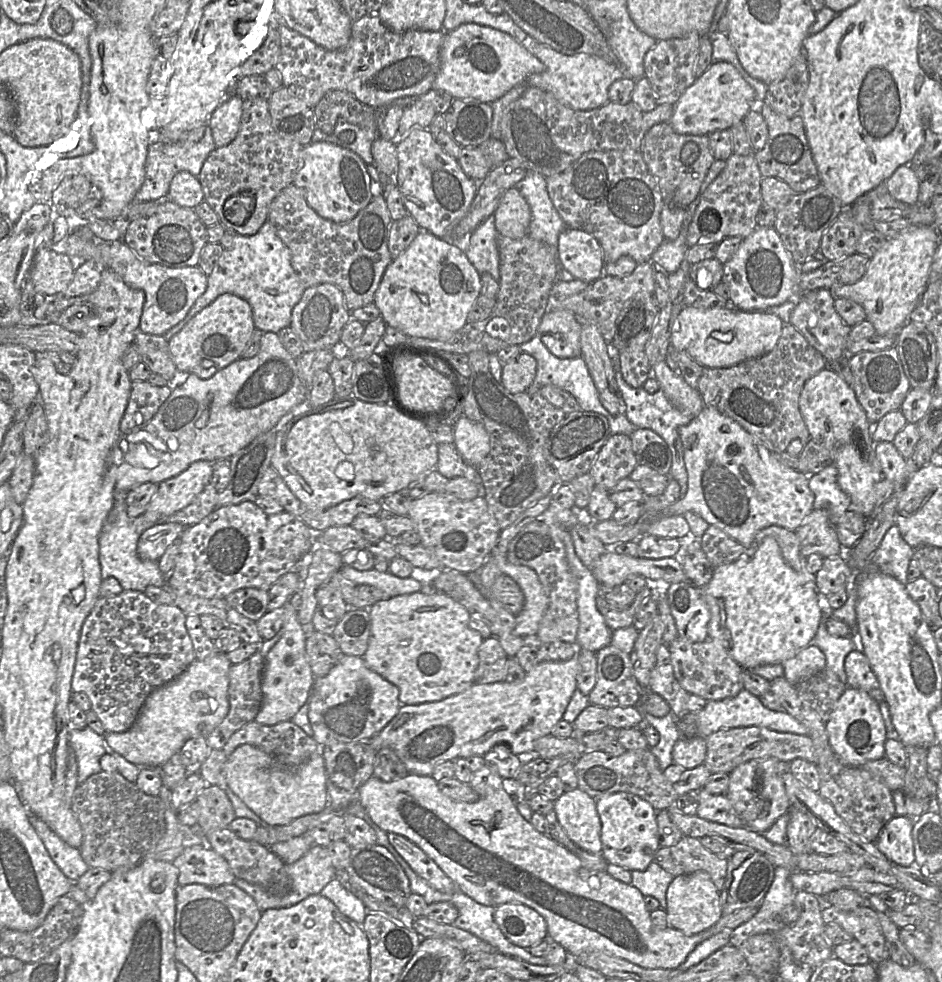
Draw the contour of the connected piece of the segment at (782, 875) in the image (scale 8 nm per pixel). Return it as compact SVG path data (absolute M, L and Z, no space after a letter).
M774 868L774 879L758 912L749 921L733 929L728 945L738 948L750 936L776 932L787 926L783 924L780 913L784 907L794 902L795 889L790 877L788 869Z

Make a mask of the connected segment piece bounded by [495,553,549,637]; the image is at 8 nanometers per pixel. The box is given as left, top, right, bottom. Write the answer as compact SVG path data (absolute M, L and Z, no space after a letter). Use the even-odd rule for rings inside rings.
M508 553L496 555L495 559L502 574L516 581L524 594L523 608L515 616L516 634L521 637L537 634L540 621L549 605L549 597L538 575L527 566L511 563L508 560Z

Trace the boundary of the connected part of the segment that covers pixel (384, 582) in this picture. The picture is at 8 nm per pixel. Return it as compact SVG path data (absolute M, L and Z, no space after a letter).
M346 564L341 568L344 577L358 585L368 584L386 592L390 597L420 592L423 581L415 577L400 578L390 572L379 572L375 568L360 571Z

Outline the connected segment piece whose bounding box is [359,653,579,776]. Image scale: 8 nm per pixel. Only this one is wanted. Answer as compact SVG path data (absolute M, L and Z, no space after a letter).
M577 653L567 661L546 661L537 664L530 671L526 672L525 677L522 681L517 683L508 683L505 681L487 683L487 684L477 684L474 683L466 691L447 697L440 701L426 702L416 705L402 705L399 709L397 715L388 723L388 725L380 731L378 734L373 736L368 740L363 740L359 742L368 743L377 752L383 748L392 749L402 760L402 762L407 767L410 774L430 776L433 772L434 767L440 763L447 760L456 760L458 758L467 758L472 755L485 755L491 749L497 745L506 745L514 755L519 755L524 752L530 752L534 750L534 742L545 735L550 734L552 728L558 723L559 720L563 718L563 714L569 704L569 701L577 689L577 674L579 672L579 660Z

